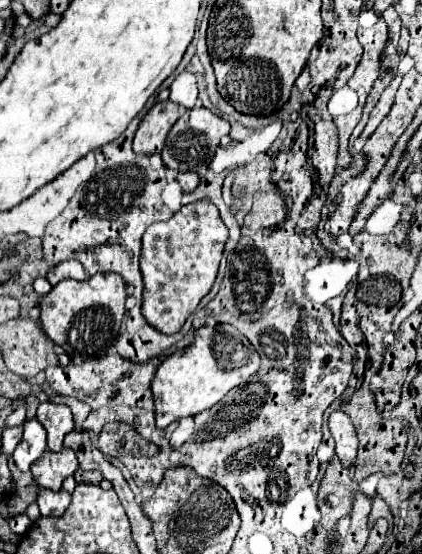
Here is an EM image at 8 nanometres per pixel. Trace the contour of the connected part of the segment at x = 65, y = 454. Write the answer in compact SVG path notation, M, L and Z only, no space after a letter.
M63 447L59 453L49 453L45 451L31 467L33 479L39 487L59 491L61 483L65 477L73 475L77 471L77 457L73 449Z

